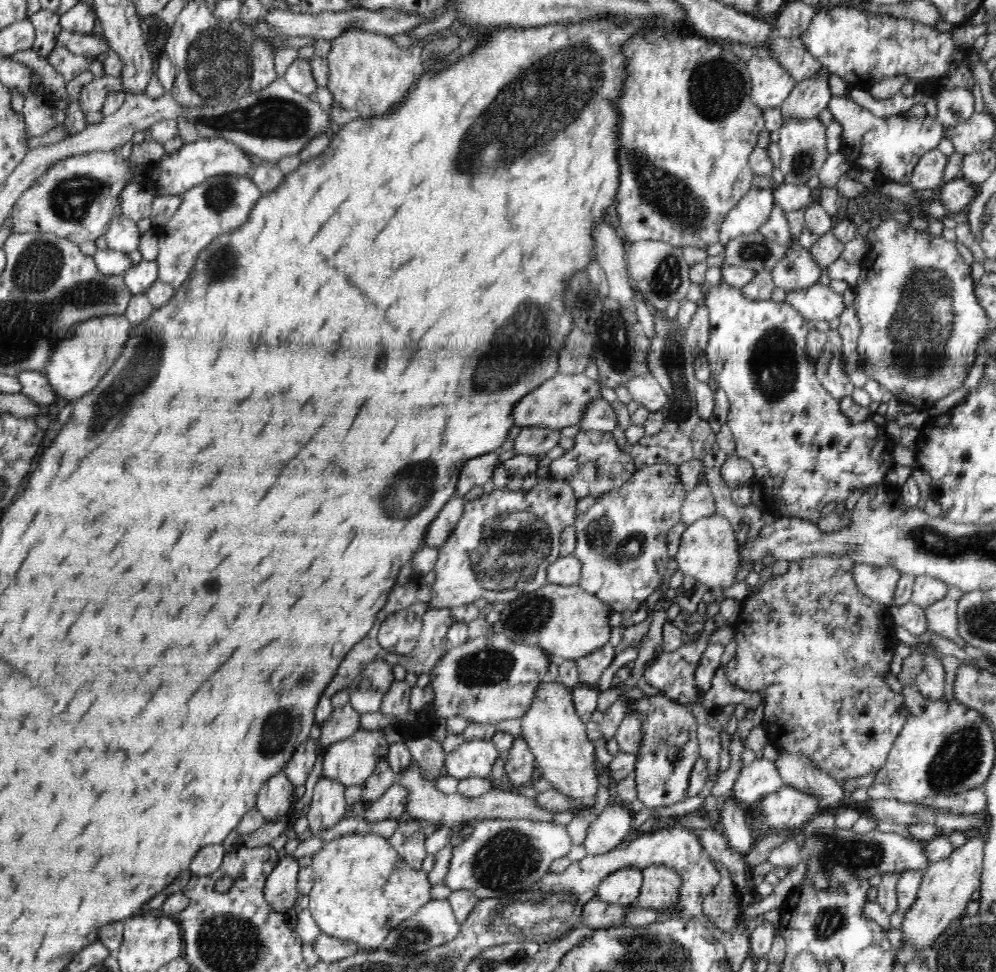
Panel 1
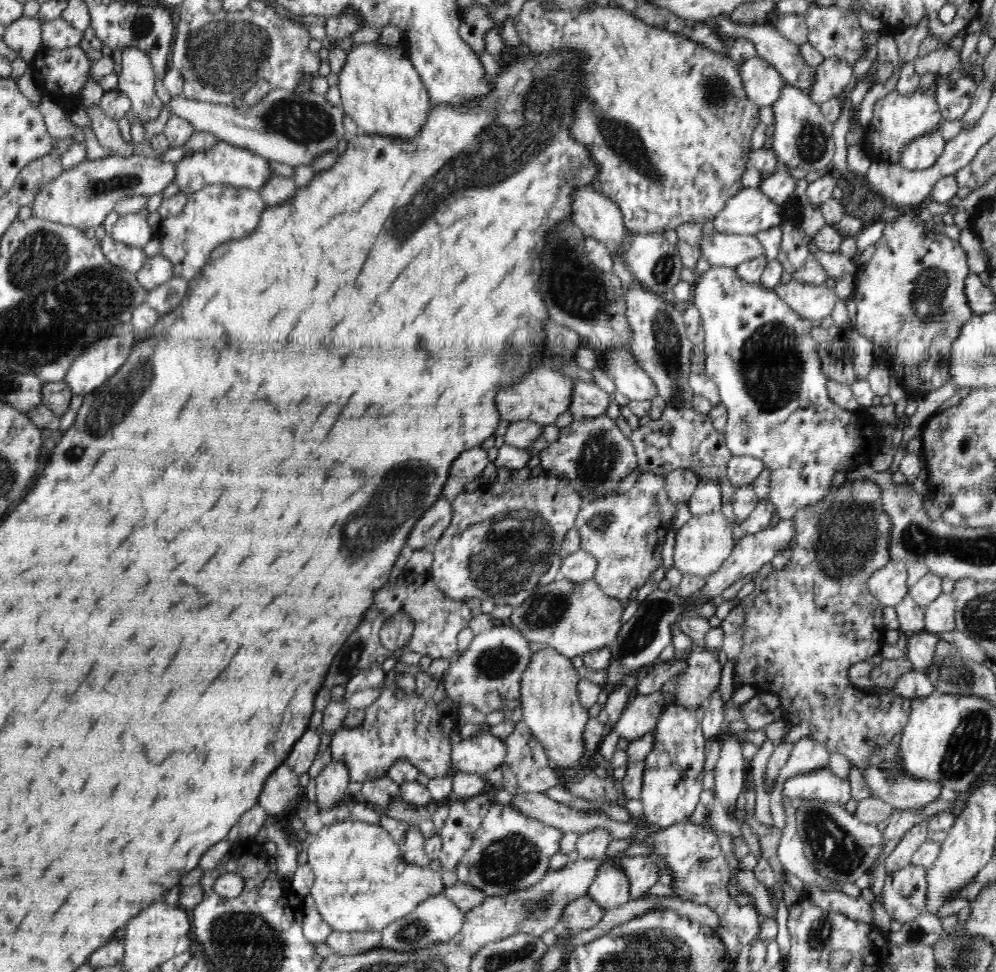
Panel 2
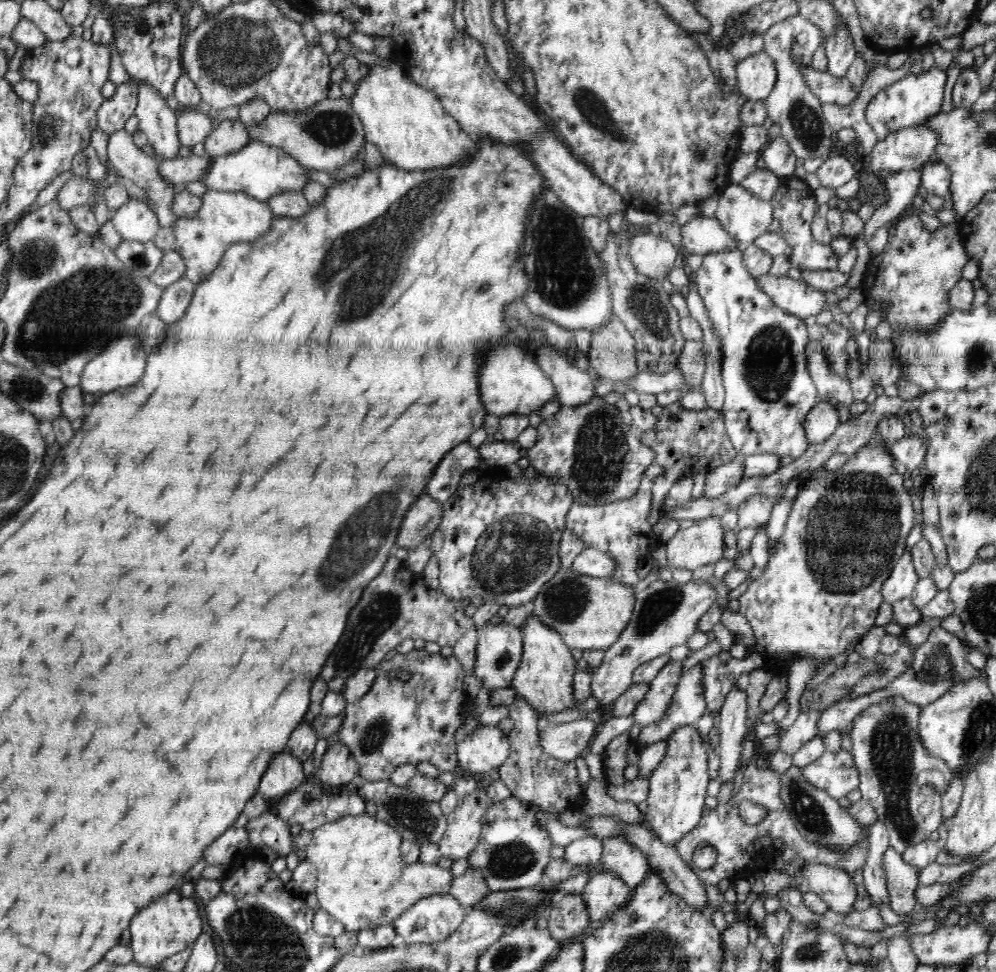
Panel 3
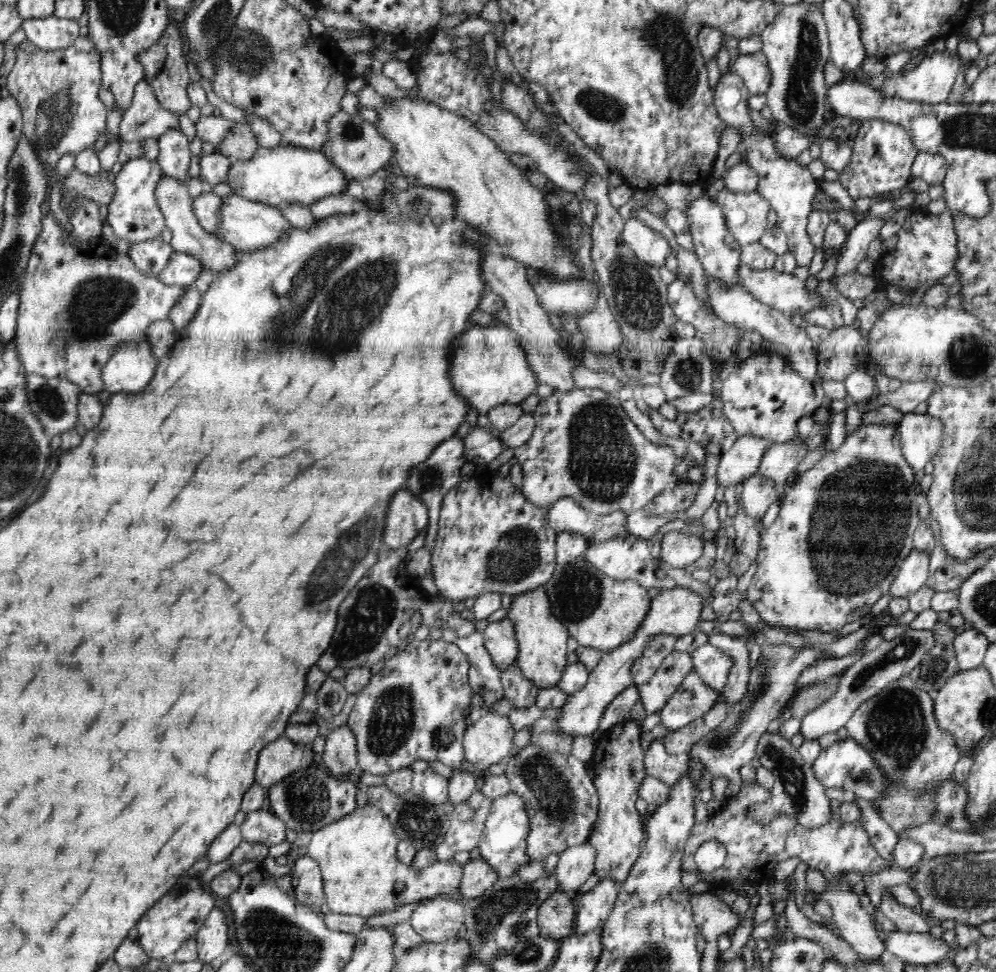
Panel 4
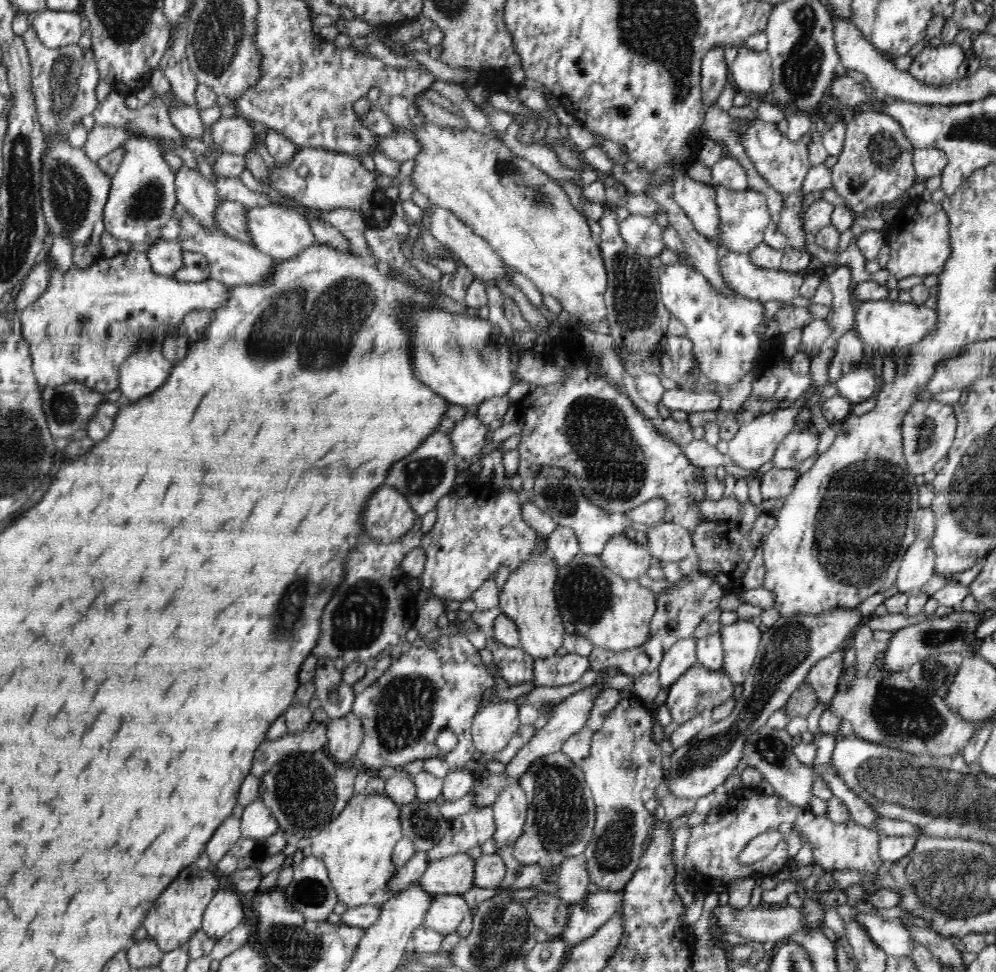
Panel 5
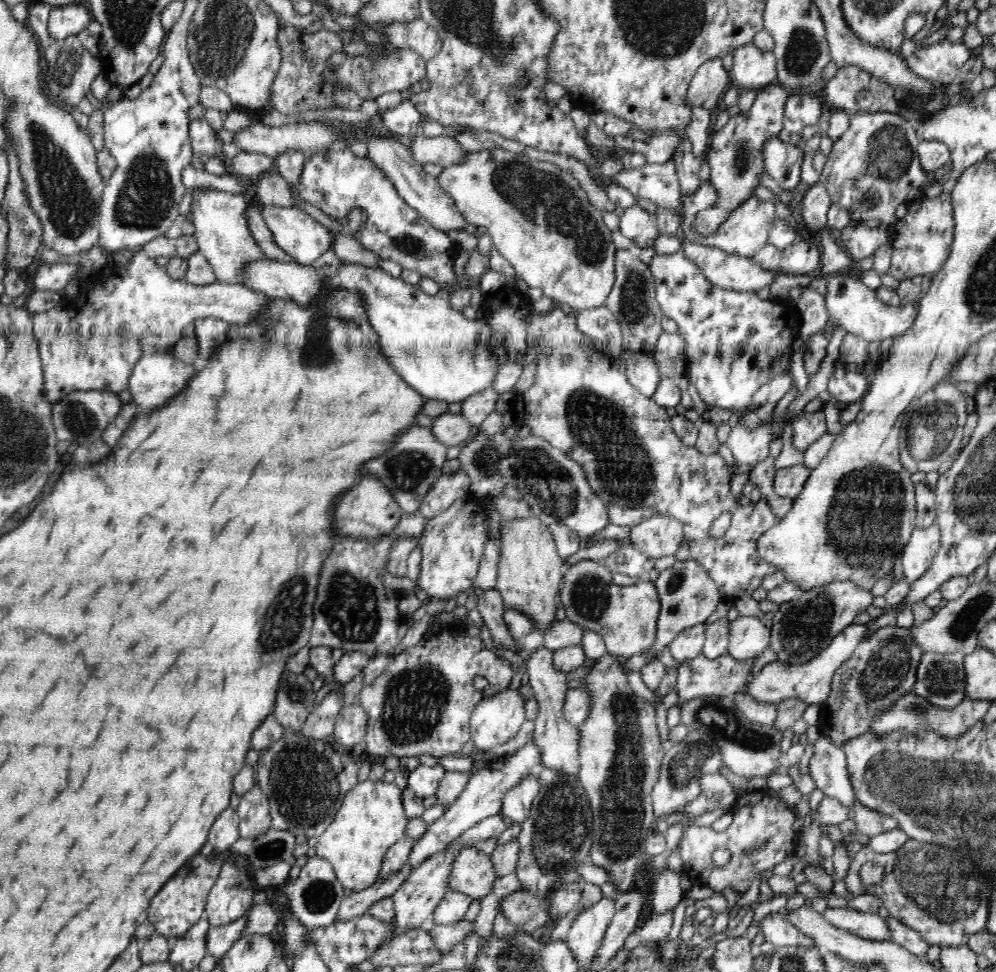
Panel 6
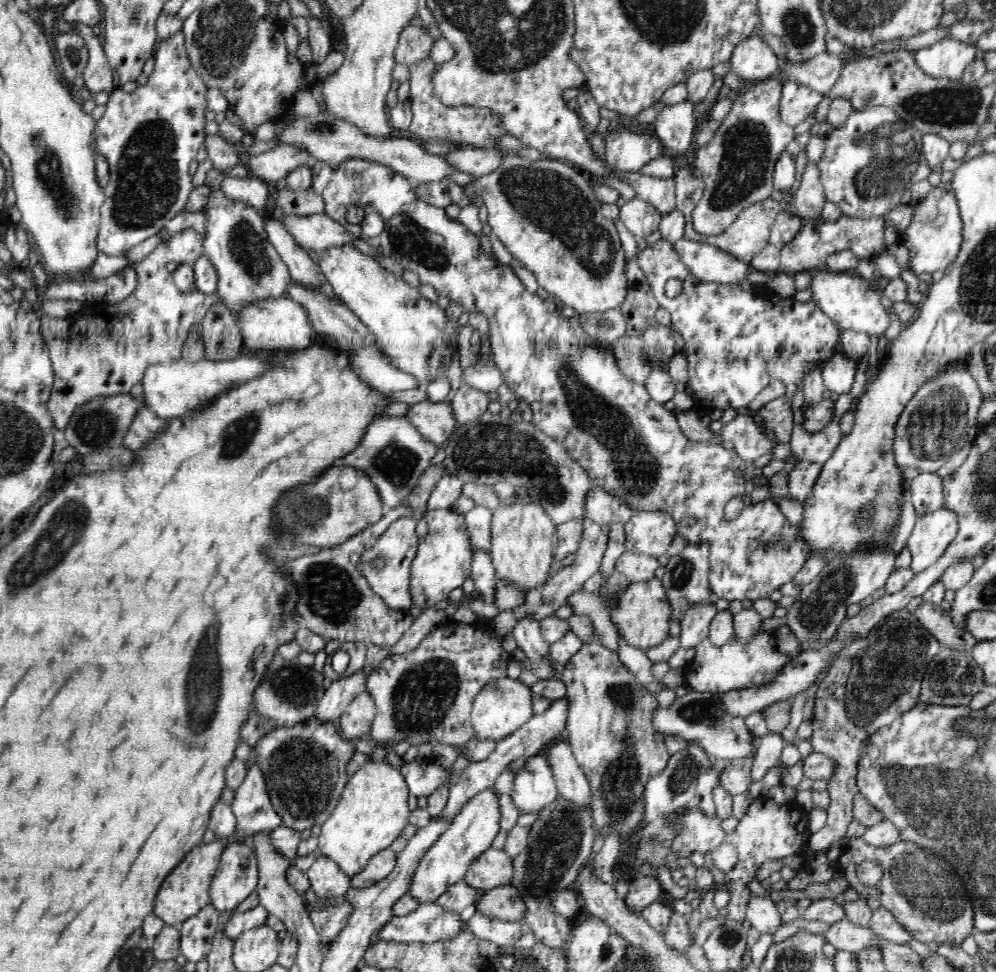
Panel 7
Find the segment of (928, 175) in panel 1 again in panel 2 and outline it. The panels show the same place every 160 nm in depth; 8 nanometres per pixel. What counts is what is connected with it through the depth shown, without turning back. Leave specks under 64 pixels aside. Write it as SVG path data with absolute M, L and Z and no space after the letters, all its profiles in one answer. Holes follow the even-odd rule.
M941 129L926 136L912 140L903 149L898 164L910 170L927 170L931 168L945 150L945 140Z

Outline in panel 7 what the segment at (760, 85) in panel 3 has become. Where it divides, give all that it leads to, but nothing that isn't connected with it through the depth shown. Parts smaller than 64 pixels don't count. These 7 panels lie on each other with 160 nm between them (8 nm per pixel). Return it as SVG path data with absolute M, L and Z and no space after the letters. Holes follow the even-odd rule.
M758 34L734 48L731 62L731 70L735 71L740 80L764 81L779 75L781 59Z

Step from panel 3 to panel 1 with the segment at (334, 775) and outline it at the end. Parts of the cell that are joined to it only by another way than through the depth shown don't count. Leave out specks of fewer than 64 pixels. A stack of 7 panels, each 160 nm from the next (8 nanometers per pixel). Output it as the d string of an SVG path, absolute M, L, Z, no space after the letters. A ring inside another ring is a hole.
M320 777L313 788L312 801L304 817L305 827L314 835L336 826L349 809L344 800L346 786L331 778Z

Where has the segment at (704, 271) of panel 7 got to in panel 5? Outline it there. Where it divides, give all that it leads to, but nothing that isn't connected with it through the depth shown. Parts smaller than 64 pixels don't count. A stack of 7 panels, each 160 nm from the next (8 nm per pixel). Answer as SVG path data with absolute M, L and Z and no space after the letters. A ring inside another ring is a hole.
M732 251L721 254L718 258L720 276L732 287L736 294L750 300L758 300L762 304L771 300L781 303L790 303L800 296L799 288L802 286L804 273L791 273L784 270L760 268L752 264L749 253L735 253Z

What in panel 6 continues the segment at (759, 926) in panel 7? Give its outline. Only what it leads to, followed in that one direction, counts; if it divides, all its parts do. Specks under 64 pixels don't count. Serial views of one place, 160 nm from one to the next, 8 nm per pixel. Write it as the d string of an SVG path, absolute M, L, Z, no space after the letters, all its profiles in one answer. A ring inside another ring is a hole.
M779 912L764 917L758 926L765 940L776 947L803 945L806 948L814 948L816 946L816 941L812 937L806 936L799 928L790 924Z

